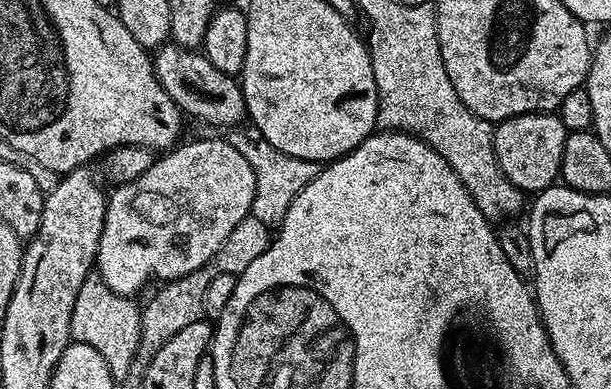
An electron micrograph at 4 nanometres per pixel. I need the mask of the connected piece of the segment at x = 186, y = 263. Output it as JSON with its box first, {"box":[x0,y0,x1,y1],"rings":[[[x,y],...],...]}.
{"box":[95,138,255,298],"rings":[[[225,138],[185,143],[178,143],[172,150],[158,155],[151,170],[135,178],[135,182],[116,185],[113,192],[108,193],[95,272],[115,294],[133,298],[152,276],[157,282],[168,282],[205,267],[219,246],[227,242],[227,234],[253,211],[255,174],[247,158],[243,158],[243,154]]]}

